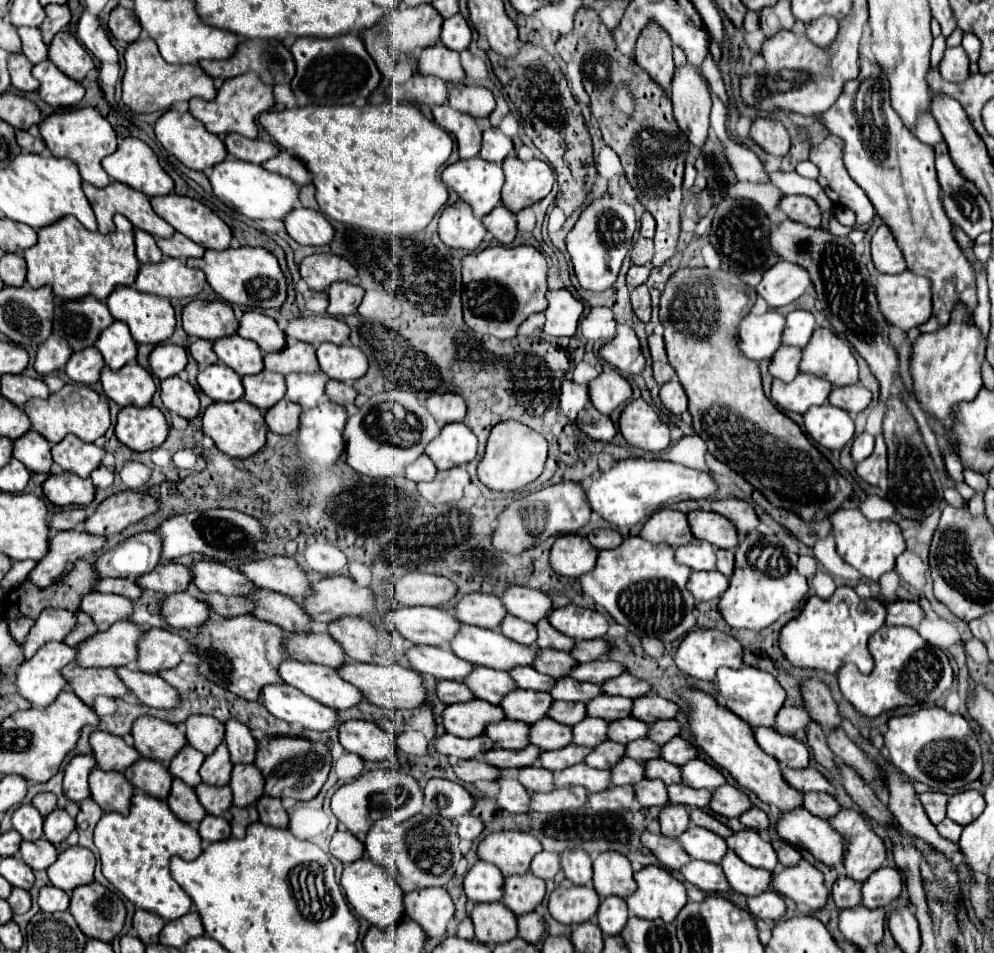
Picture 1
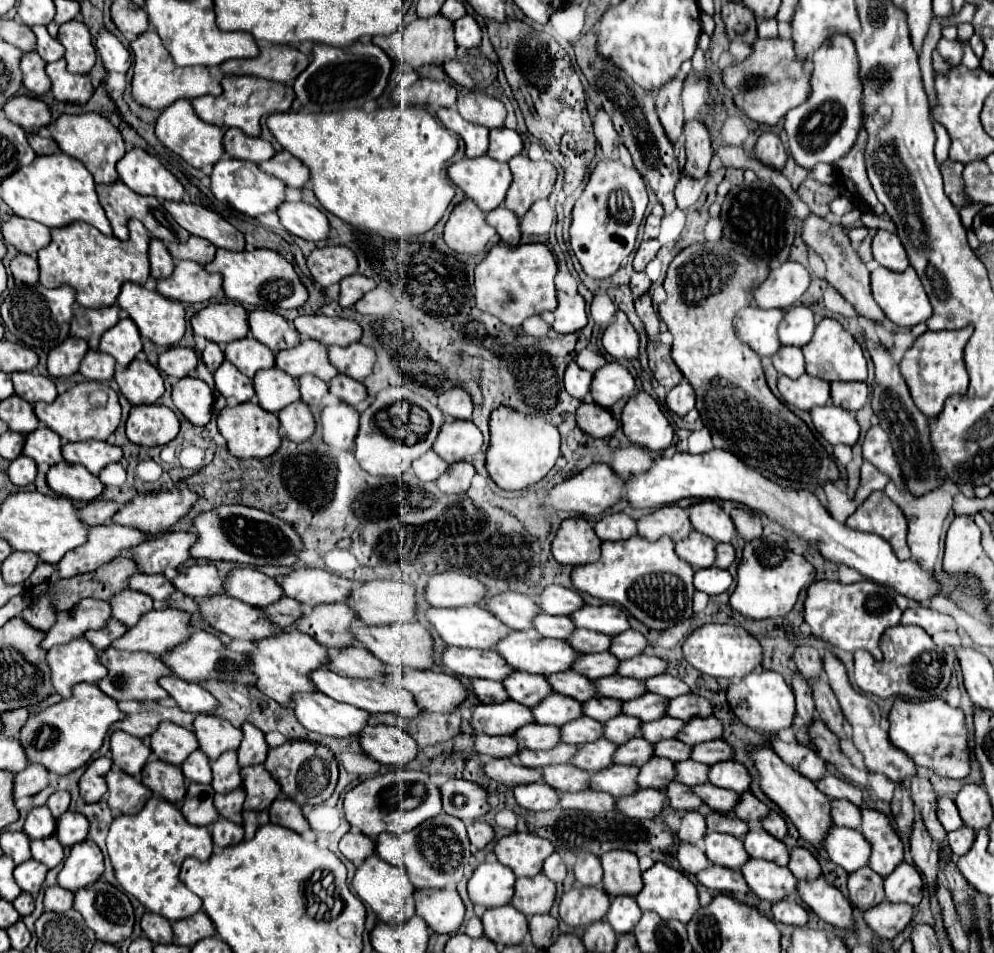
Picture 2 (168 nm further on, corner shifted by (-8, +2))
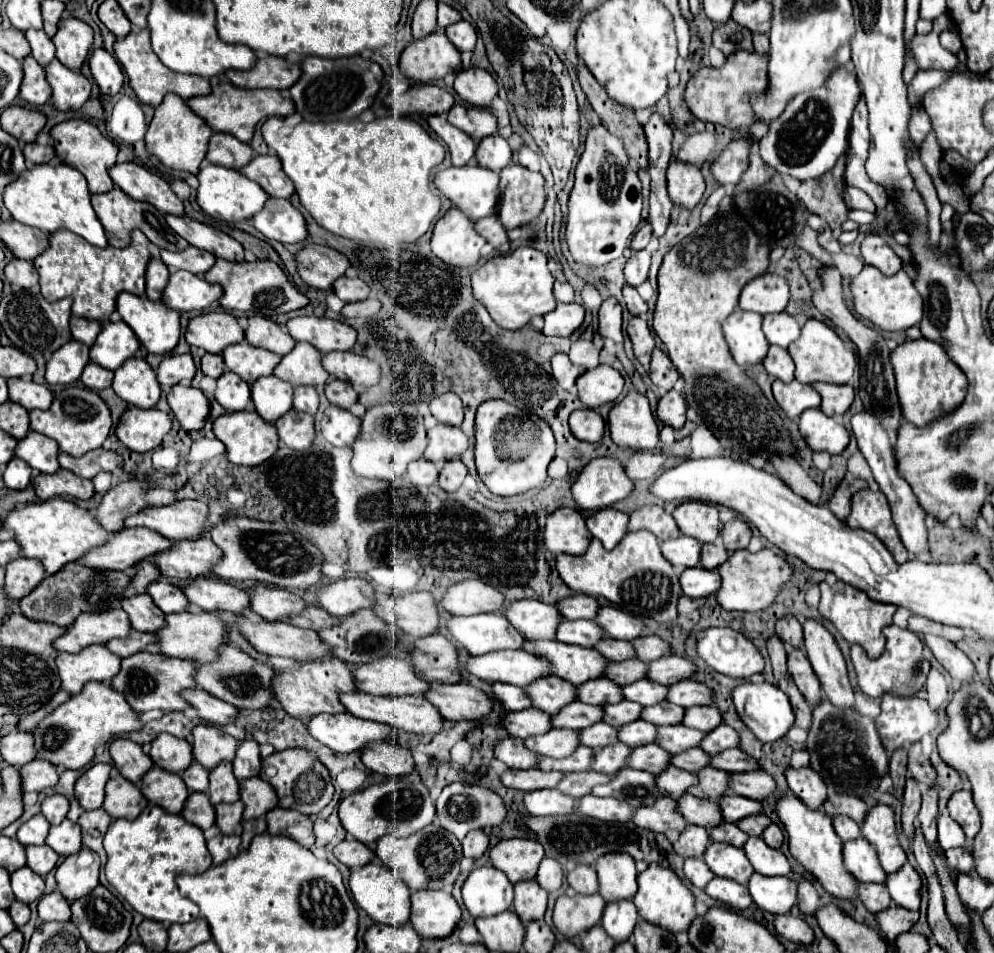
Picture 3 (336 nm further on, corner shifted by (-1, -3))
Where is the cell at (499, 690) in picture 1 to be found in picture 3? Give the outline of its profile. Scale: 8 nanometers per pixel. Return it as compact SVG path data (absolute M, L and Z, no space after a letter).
M557 676L539 678L533 684L525 686L525 692L531 696L535 708L541 708L549 714L557 714L561 706L567 706L569 702L577 700L577 686Z

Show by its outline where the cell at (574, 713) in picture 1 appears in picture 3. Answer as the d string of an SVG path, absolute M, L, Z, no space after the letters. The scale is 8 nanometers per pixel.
M623 700L619 704L611 704L611 706L605 706L605 722L615 726L615 728L621 728L625 726L627 722L633 722L641 716L641 710L643 706L637 704L637 702L629 702L629 700Z

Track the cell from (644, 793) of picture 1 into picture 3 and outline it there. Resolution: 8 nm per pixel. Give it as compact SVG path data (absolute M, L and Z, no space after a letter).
M685 794L677 802L679 802L679 812L691 824L697 824L697 826L703 826L703 828L713 828L713 826L719 826L723 822L721 808L713 800L705 800L705 798Z

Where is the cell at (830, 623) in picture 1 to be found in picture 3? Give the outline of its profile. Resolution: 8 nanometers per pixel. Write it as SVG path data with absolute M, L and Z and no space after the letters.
M825 582L819 584L821 588L821 602L819 602L819 612L831 620L835 624L835 628L843 634L843 638L849 644L859 644L865 648L869 658L879 658L885 650L885 636L883 636L883 628L893 624L893 614L895 614L895 606L893 604L883 604L883 602L875 602L871 600L865 592L845 584L845 582L837 582L833 588L827 586Z

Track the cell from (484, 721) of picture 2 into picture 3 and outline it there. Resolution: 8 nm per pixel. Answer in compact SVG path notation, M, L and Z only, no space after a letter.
M527 708L521 712L509 712L505 716L505 726L511 736L529 738L529 736L549 732L553 728L553 726L549 726L549 718L551 718L551 714L545 714L543 710Z

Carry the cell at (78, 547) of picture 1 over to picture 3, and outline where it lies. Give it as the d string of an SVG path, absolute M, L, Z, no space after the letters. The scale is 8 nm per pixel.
M125 528L109 536L109 540L87 552L81 562L89 568L131 570L137 562L165 552L173 542L149 528Z

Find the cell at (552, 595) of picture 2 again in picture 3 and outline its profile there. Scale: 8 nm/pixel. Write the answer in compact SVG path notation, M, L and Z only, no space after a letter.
M577 594L577 596L571 596L571 598L561 600L559 602L559 610L561 610L561 614L567 620L579 620L579 618L595 620L597 610L599 610L599 602L593 596Z

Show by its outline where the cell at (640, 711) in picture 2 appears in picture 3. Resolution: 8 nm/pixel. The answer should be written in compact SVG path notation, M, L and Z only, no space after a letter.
M661 702L655 706L649 706L643 710L641 718L647 722L653 722L657 726L673 726L681 724L681 718L685 716L685 708L671 704L671 702Z

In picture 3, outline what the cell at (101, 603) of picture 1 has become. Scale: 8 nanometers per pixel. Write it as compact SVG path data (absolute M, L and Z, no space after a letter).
M139 594L133 598L125 598L121 602L125 612L129 614L131 626L141 632L157 632L165 626L165 614L155 606L149 594Z

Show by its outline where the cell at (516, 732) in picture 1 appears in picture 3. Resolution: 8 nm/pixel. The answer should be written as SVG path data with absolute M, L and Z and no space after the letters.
M553 728L547 734L531 736L525 740L525 746L533 750L537 756L551 756L551 758L565 758L577 750L577 730L567 728Z

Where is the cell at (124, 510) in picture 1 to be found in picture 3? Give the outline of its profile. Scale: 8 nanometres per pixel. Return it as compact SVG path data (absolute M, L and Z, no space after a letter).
M181 500L171 506L151 506L125 520L127 528L145 526L169 540L197 540L203 536L207 506L201 500Z

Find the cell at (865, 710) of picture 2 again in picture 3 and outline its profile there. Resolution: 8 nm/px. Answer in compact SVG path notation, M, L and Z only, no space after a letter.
M811 618L805 620L803 634L805 634L805 650L809 656L809 662L823 686L825 696L835 706L851 708L855 704L853 688L849 684L845 658L833 634L823 624Z

